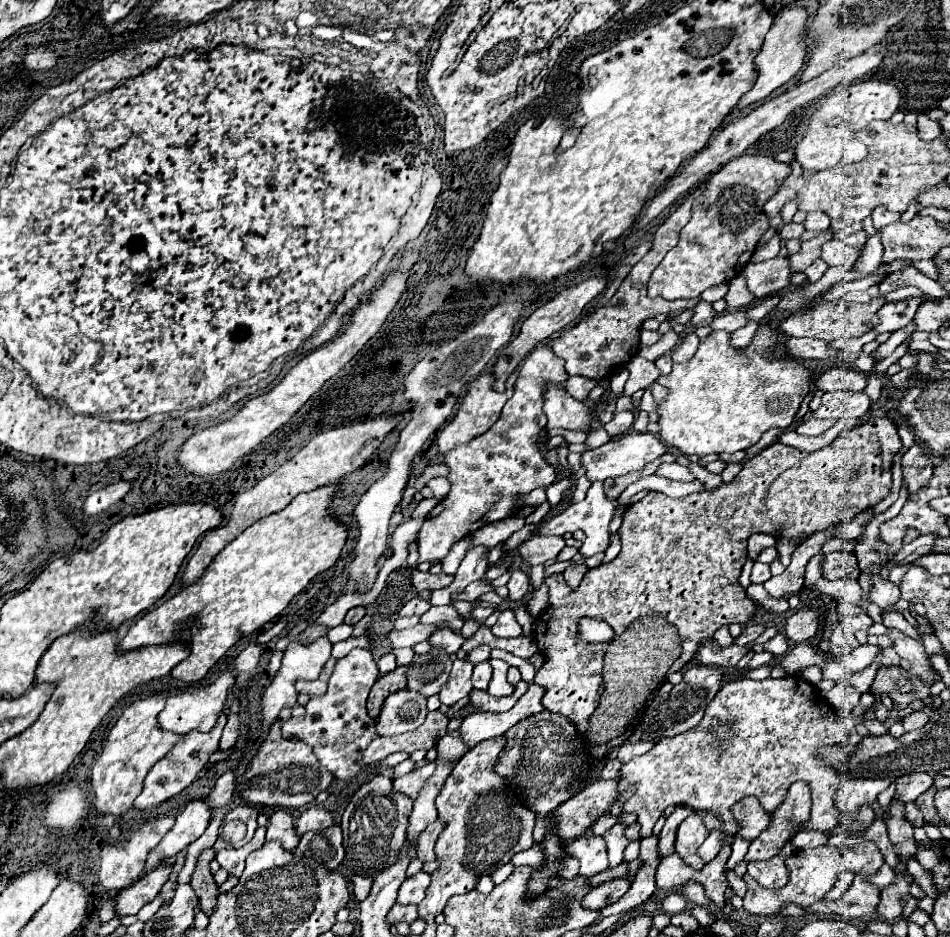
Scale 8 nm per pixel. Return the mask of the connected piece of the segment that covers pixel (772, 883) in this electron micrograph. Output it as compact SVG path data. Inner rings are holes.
M785 844L785 848L765 862L749 862L747 872L763 886L763 888L781 888L789 880L789 872L785 866L785 860L793 854L793 846Z

